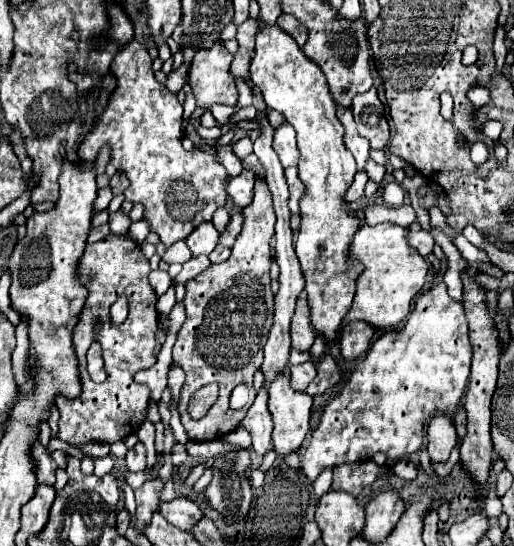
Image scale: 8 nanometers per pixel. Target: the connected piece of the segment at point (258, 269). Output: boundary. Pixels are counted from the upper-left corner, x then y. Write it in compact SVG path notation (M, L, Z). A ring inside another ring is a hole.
M256 180L254 190L254 202L242 208L244 226L232 246L232 256L186 282L186 322L178 332L172 358L186 372L178 410L186 434L194 440L218 440L240 426L248 408L232 410L230 394L238 384L252 386L252 378L264 360L262 352L274 316L274 294L270 290L270 238L274 236L276 216L266 182ZM210 382L216 382L220 388L218 400L202 420L192 420L186 412L188 398Z

